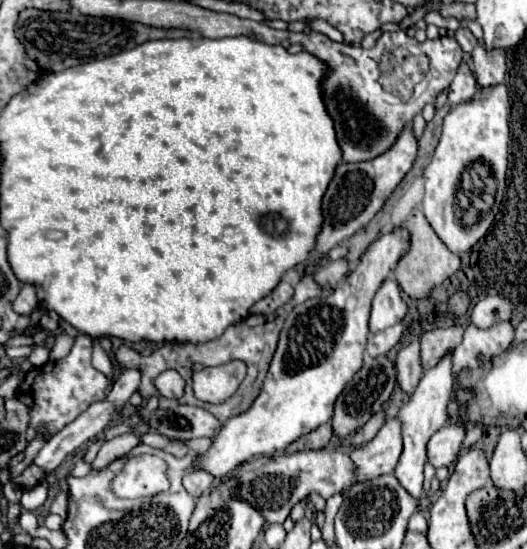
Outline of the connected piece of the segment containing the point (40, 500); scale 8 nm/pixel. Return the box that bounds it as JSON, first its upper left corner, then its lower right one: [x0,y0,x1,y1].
[22,488,48,512]

